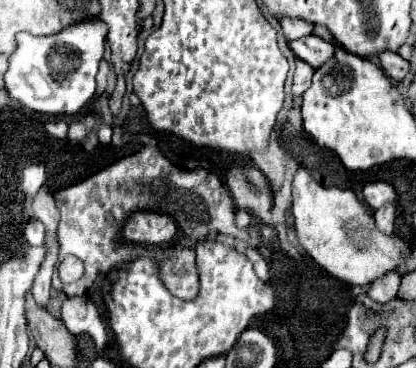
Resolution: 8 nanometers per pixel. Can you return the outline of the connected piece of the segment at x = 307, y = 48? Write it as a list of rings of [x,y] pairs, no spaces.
[[[313,34],[303,36],[301,40],[295,40],[293,44],[289,44],[289,48],[293,50],[293,54],[297,58],[305,60],[313,68],[319,68],[321,64],[325,64],[327,60],[331,60],[335,56],[335,46]]]

